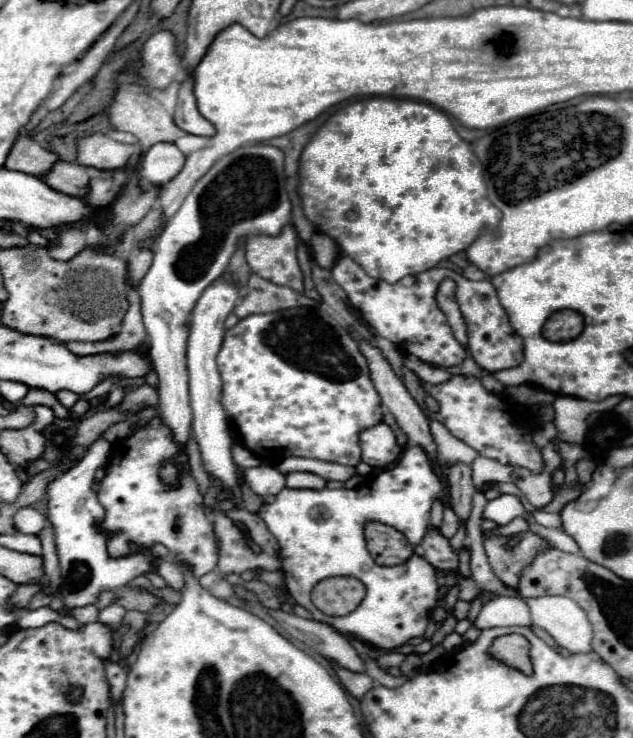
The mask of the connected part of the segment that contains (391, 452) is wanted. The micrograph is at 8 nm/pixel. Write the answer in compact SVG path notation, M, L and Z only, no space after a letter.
M377 423L371 429L361 431L361 449L363 461L371 467L385 467L397 461L399 445L393 431L385 423Z

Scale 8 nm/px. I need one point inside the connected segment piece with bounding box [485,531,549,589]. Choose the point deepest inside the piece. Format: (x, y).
(506, 563)

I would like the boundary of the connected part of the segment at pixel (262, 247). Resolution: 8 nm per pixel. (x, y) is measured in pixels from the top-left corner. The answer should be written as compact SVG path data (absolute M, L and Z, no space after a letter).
M289 223L281 235L257 235L247 239L247 263L259 277L303 291L303 273L297 261L297 229Z

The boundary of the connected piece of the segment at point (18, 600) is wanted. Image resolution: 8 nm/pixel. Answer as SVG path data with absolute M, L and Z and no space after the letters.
M39 583L19 585L17 591L15 591L15 595L11 597L9 605L11 605L11 607L27 607L29 601L31 601L31 597L33 597L35 593L39 593L39 591L41 591L41 585L39 585Z

